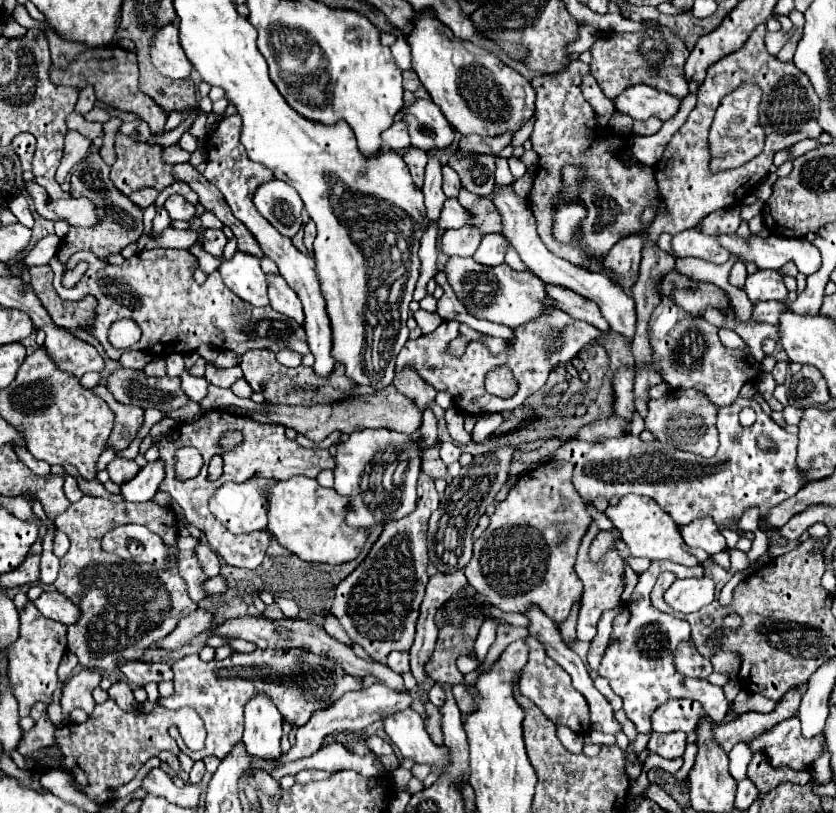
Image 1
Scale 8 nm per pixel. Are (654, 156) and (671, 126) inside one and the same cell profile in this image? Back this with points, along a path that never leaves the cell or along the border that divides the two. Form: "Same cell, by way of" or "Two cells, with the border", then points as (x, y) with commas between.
Same cell, by way of (651, 149)

